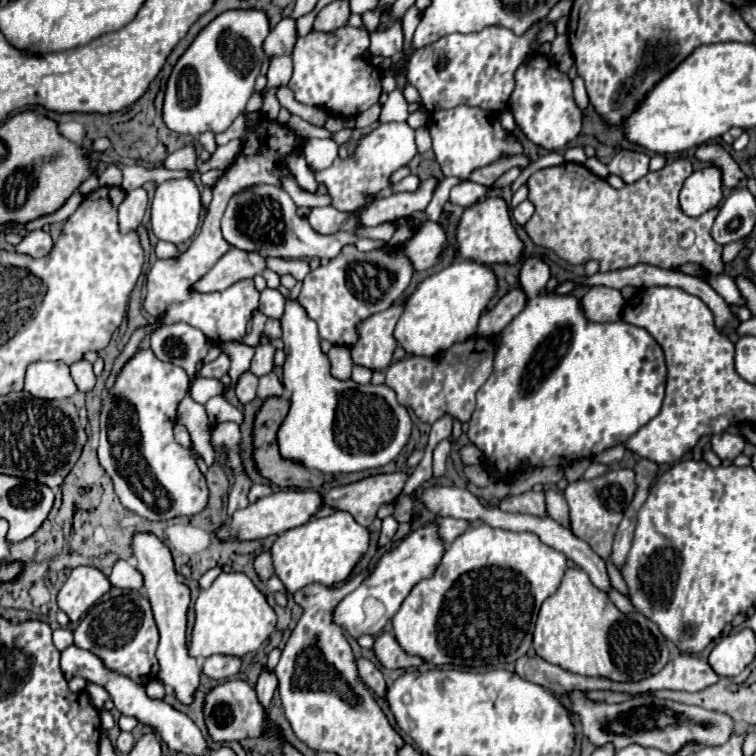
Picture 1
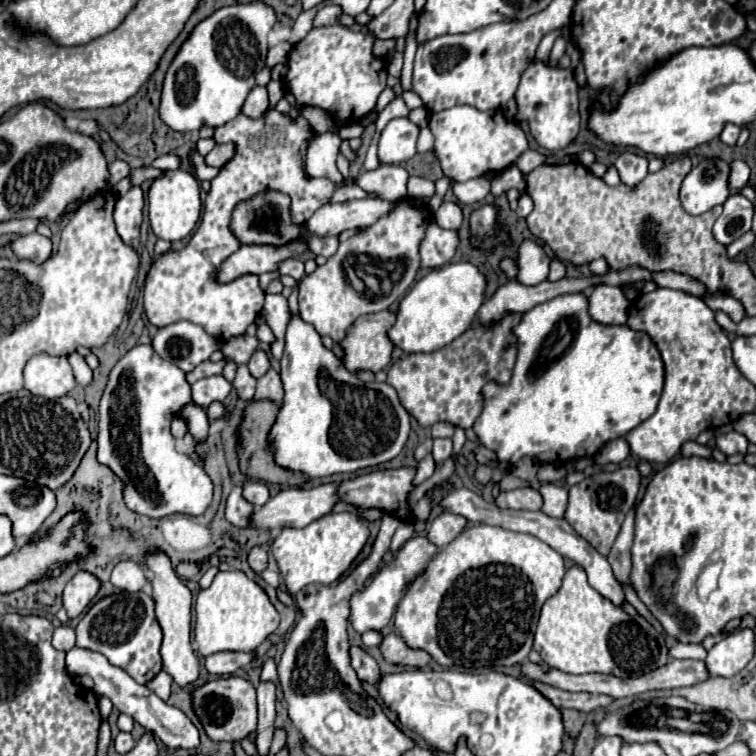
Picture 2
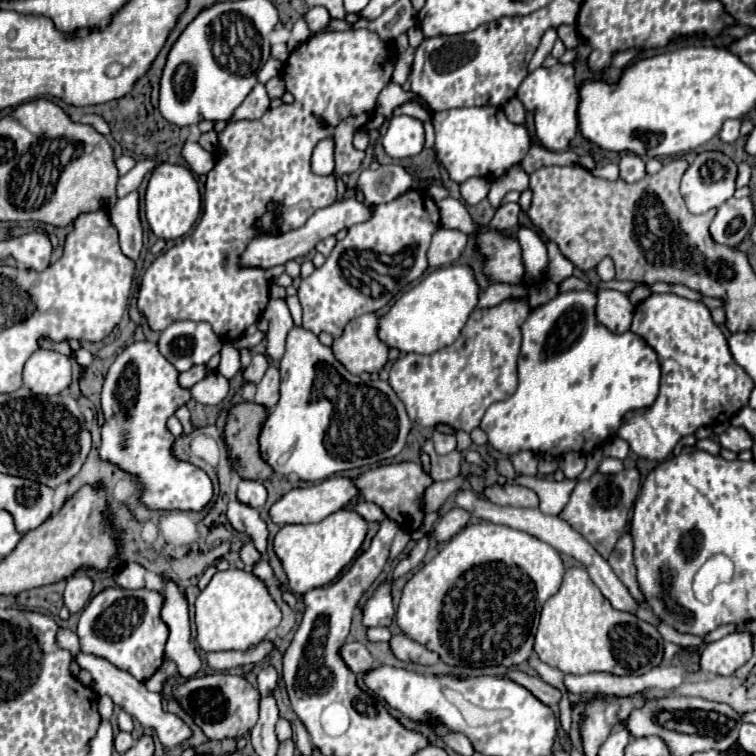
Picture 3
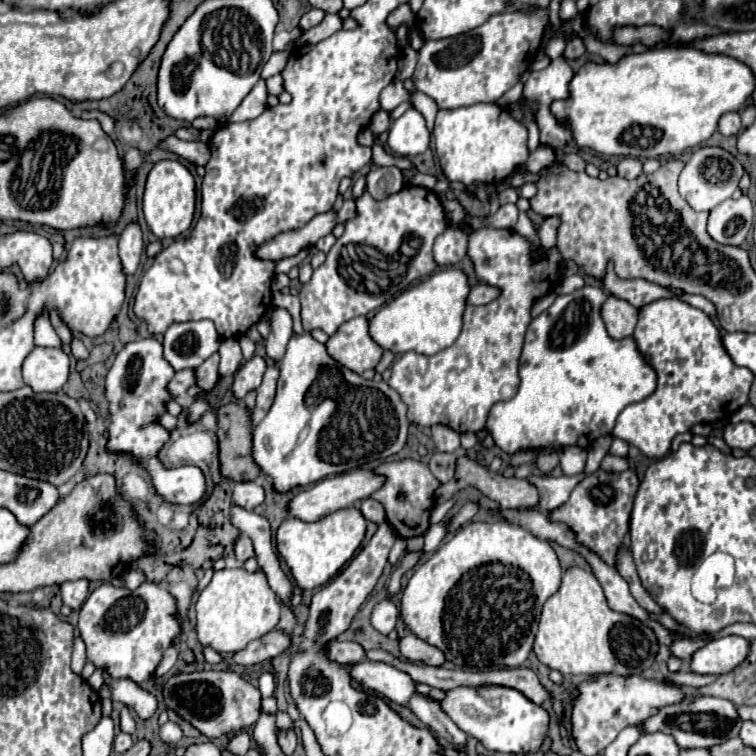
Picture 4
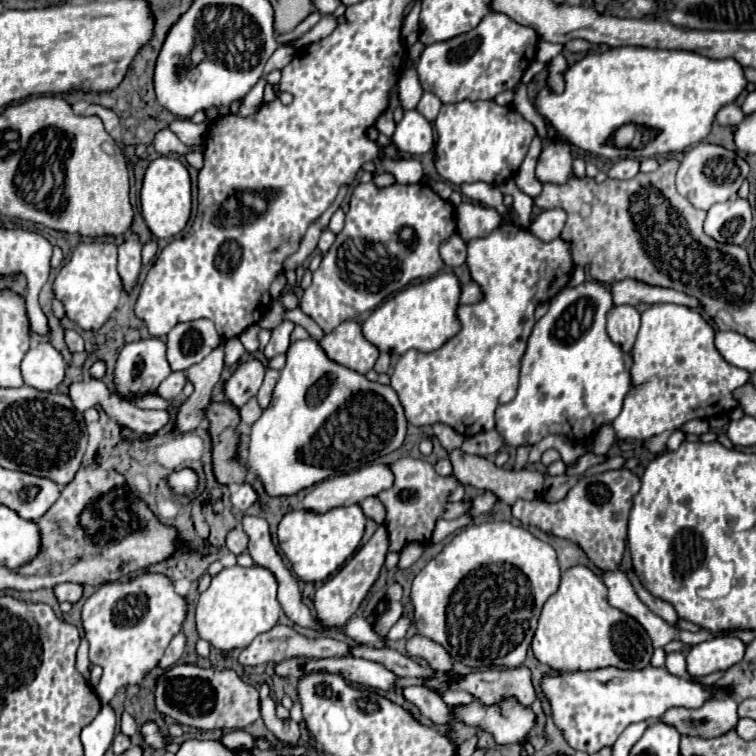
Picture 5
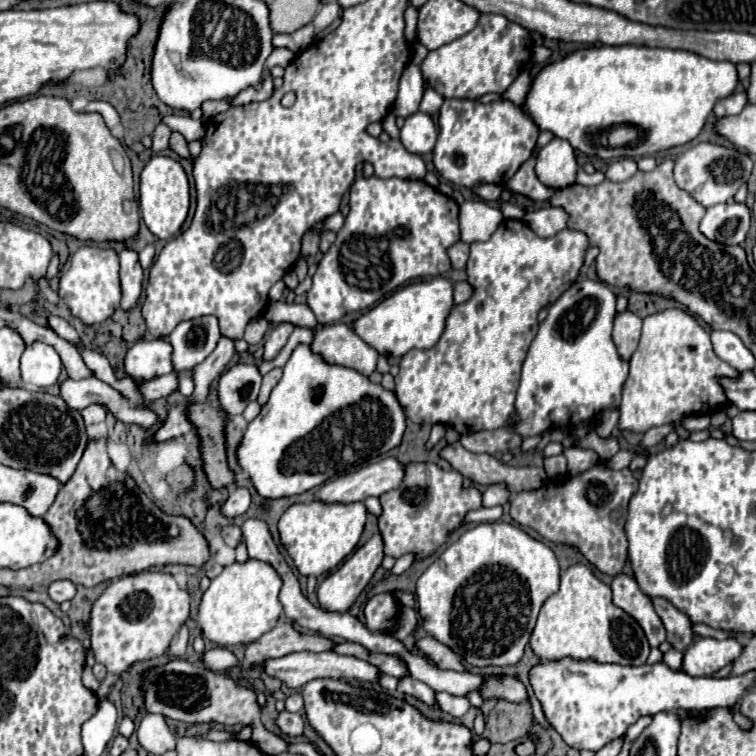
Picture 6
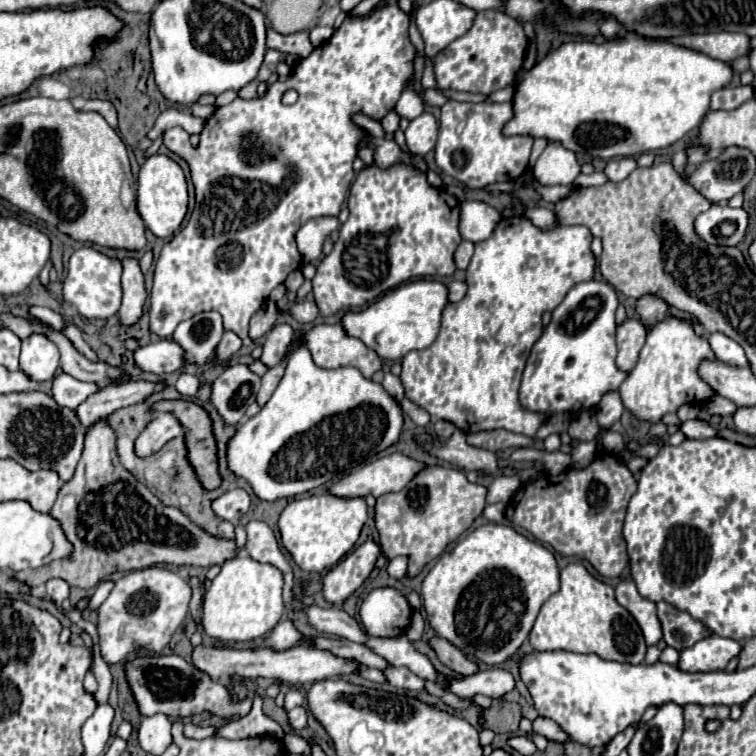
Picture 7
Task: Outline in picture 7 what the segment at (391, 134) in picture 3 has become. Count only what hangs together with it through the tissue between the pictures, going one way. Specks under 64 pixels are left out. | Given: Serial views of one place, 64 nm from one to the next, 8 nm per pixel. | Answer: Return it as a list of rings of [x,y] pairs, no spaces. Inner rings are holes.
[[[422,112],[418,118],[414,118],[408,126],[406,134],[406,144],[412,154],[426,156],[434,146],[438,138],[438,122],[432,114]]]

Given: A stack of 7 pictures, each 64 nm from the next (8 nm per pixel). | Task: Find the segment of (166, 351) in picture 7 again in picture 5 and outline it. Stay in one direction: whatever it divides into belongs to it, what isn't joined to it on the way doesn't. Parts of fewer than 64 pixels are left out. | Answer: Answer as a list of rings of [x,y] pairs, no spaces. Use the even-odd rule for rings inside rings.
[[[160,338],[138,340],[126,344],[118,356],[114,370],[116,390],[124,396],[128,396],[128,392],[154,394],[170,372],[164,342]]]

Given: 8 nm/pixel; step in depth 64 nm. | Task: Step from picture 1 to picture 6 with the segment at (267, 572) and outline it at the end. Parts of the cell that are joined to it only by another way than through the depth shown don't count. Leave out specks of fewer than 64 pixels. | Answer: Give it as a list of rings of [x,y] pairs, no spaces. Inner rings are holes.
[[[230,524],[230,526],[224,526],[224,528],[220,530],[220,536],[222,536],[222,540],[224,540],[230,548],[236,548],[236,544],[240,542],[242,532],[240,532],[240,528],[238,528],[236,524]]]

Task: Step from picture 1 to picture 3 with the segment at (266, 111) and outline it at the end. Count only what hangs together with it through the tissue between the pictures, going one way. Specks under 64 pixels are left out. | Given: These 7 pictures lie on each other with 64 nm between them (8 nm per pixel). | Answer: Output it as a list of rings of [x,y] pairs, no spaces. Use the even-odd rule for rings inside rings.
[[[274,76],[266,82],[266,90],[268,90],[268,96],[270,98],[280,98],[286,90],[284,90],[284,80],[280,76]]]

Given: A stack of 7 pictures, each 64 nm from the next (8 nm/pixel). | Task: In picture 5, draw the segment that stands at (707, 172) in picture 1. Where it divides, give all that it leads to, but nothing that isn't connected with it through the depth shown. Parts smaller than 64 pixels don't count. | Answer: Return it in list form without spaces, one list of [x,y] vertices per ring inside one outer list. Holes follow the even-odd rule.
[[[700,142],[688,152],[684,152],[684,158],[676,174],[676,186],[678,186],[678,192],[684,198],[688,198],[696,208],[708,210],[710,206],[732,198],[738,192],[740,184],[746,180],[748,172],[750,172],[748,162],[740,158],[736,152],[726,150],[724,146],[718,146],[718,144]],[[706,162],[708,162],[708,176],[706,176]]]

